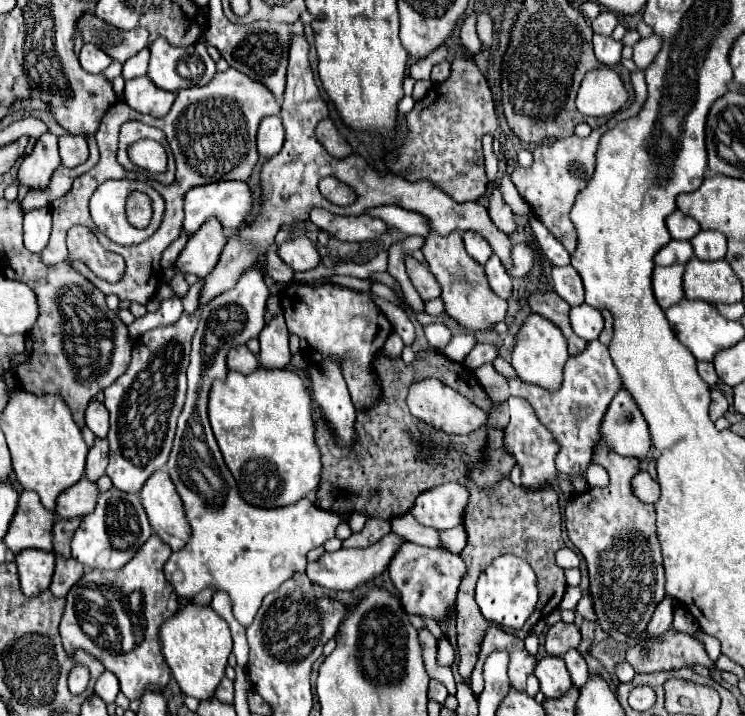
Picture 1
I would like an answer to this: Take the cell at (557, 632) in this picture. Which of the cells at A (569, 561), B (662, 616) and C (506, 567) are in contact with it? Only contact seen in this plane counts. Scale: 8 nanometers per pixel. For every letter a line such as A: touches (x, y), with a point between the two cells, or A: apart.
A: apart
B: apart
C: apart

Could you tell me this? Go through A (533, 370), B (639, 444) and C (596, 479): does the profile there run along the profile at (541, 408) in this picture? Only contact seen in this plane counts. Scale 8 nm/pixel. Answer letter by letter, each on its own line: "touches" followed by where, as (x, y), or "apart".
A: touches (544, 387)
B: touches (606, 411)
C: touches (585, 469)

